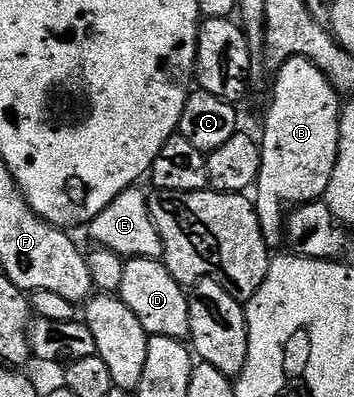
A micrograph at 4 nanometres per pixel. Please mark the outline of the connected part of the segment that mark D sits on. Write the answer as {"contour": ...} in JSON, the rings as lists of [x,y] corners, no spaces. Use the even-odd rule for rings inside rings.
{"contour":[[[155,258],[128,259],[123,268],[119,297],[127,304],[127,308],[131,308],[131,312],[135,312],[146,334],[188,339],[191,328],[189,296],[186,287],[177,282],[175,276],[171,276],[164,261]]]}

